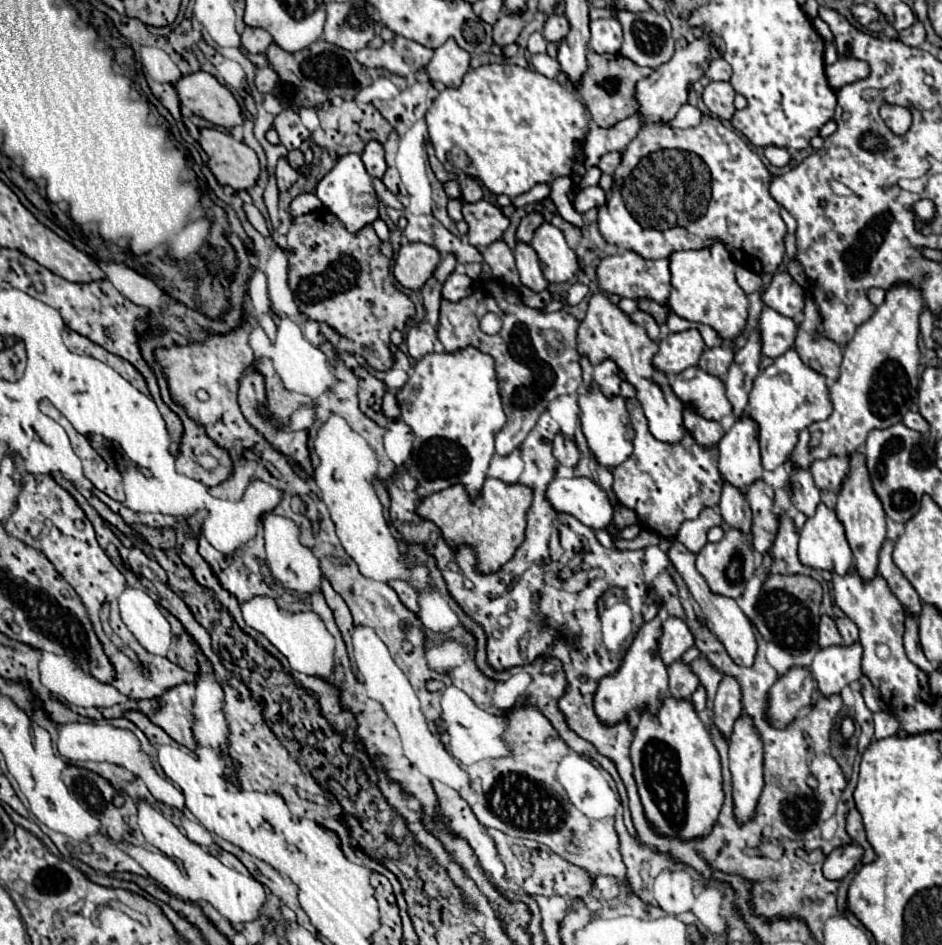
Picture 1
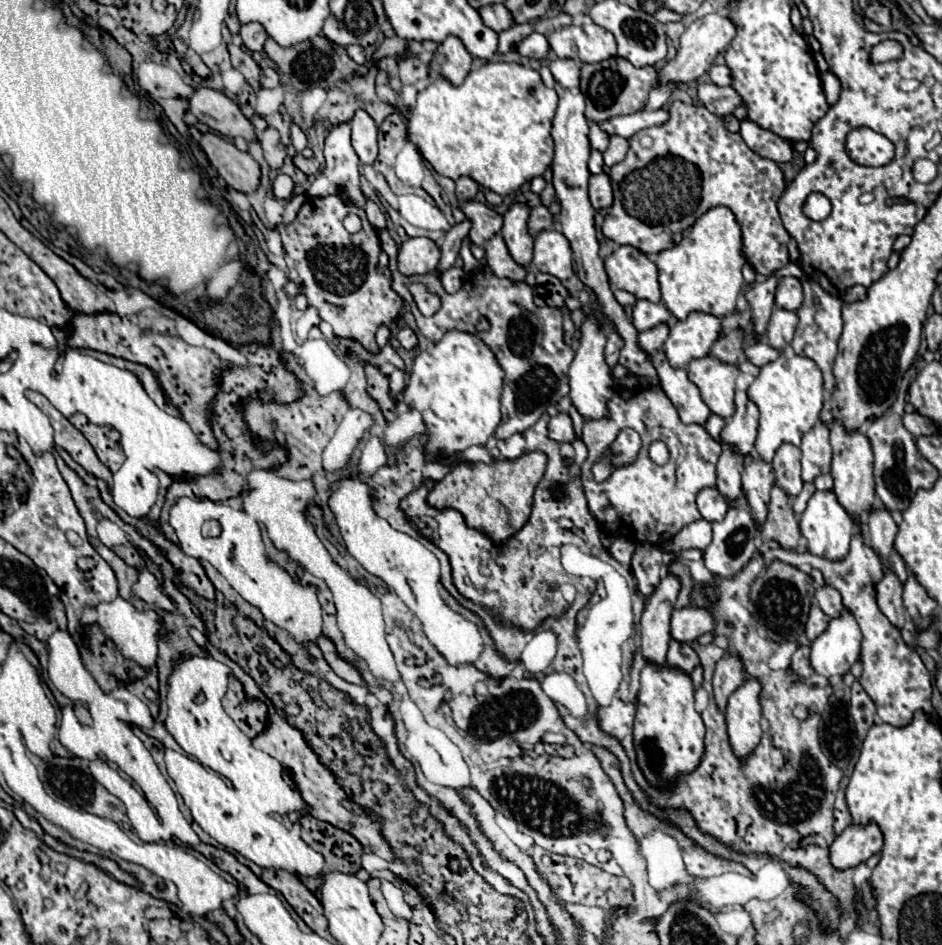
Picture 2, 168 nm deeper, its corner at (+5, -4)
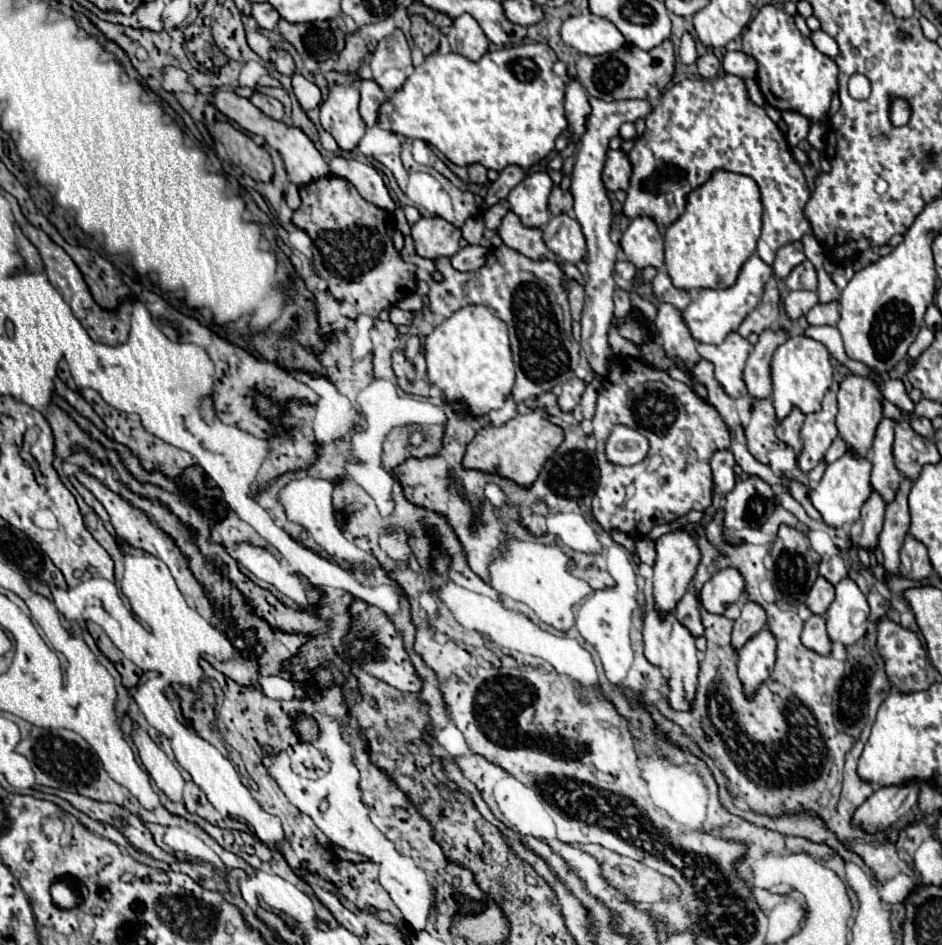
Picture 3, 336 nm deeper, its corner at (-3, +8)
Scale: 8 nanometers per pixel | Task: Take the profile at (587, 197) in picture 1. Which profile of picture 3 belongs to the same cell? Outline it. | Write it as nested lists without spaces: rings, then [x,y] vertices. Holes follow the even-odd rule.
[[[607,150],[603,168],[603,182],[607,190],[627,190],[631,178],[631,164],[623,150]]]

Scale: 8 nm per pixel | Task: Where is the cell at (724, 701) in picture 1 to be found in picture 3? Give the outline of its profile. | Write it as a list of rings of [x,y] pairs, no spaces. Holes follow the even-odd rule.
[[[745,600],[741,608],[741,616],[733,626],[733,646],[741,648],[753,634],[757,634],[767,622],[765,610],[761,604],[753,604],[753,600]]]

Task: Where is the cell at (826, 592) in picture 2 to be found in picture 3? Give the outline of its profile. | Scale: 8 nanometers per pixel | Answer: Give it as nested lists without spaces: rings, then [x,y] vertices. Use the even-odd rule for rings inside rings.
[[[823,556],[821,564],[819,564],[819,574],[823,578],[827,578],[831,584],[837,584],[839,580],[847,578],[847,570],[845,570],[845,560],[843,556]]]

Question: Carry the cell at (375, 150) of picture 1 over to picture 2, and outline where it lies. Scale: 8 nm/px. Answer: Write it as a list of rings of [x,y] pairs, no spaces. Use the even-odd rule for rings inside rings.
[[[357,110],[351,120],[351,140],[353,148],[363,164],[373,164],[377,158],[377,126],[371,116],[363,110]]]

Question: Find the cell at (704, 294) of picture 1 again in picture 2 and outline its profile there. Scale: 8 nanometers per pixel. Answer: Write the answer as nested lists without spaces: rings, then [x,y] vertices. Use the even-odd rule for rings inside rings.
[[[717,206],[703,214],[677,246],[657,256],[661,300],[677,320],[685,320],[691,312],[709,312],[721,318],[735,314],[737,298],[745,284],[741,276],[743,264],[741,228],[729,208]]]

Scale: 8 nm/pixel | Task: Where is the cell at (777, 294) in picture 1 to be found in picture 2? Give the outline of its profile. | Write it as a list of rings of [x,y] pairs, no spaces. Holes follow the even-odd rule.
[[[781,278],[775,292],[775,306],[789,312],[797,312],[801,300],[803,300],[801,282],[797,278]]]

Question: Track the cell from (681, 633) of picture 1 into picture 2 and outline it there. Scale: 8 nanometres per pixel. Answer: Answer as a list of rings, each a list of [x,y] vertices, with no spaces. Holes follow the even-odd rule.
[[[681,608],[671,616],[671,638],[693,644],[701,634],[713,630],[713,618],[705,608]]]

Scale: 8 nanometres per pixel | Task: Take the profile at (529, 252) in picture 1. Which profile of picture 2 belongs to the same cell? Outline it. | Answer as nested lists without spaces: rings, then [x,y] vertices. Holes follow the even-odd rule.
[[[513,204],[503,216],[503,230],[501,230],[509,254],[523,268],[529,268],[533,260],[533,238],[527,232],[527,218],[529,208],[525,204]]]

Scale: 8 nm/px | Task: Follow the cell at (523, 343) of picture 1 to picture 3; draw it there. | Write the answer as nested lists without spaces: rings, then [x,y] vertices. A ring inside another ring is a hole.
[[[405,236],[405,246],[401,250],[405,262],[417,266],[417,278],[429,284],[429,302],[435,314],[449,318],[453,312],[467,304],[485,304],[509,326],[511,350],[517,380],[513,386],[513,400],[519,404],[529,396],[539,396],[553,388],[559,380],[571,380],[575,368],[581,360],[581,346],[571,336],[573,318],[567,304],[567,276],[561,266],[551,260],[529,260],[513,248],[501,244],[491,250],[487,264],[475,272],[457,272],[449,258],[429,260],[417,256],[413,248],[413,238]],[[439,272],[443,278],[435,280],[433,274]]]

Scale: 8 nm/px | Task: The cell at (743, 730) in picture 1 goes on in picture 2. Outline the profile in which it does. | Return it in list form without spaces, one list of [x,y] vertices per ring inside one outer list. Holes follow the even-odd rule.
[[[747,678],[741,688],[729,696],[725,710],[727,734],[733,754],[745,760],[753,754],[761,740],[761,706],[759,706],[759,682]]]

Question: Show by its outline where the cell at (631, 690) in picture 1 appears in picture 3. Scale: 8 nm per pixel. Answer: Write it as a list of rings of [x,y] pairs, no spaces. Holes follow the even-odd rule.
[[[685,528],[667,532],[661,538],[657,538],[655,550],[657,550],[657,560],[653,566],[653,570],[655,570],[655,574],[653,574],[653,602],[661,614],[667,614],[675,608],[675,604],[687,592],[691,578],[695,576],[697,564],[701,560],[701,550],[697,546],[697,536]]]

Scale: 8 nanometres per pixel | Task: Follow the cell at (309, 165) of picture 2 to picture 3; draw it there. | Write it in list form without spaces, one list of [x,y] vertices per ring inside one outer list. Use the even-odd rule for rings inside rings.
[[[335,156],[329,162],[329,166],[335,176],[347,178],[357,188],[361,198],[365,198],[367,202],[371,202],[383,210],[389,210],[389,212],[395,210],[395,202],[391,200],[381,174],[371,164],[363,164],[353,158],[347,160],[343,156]]]

